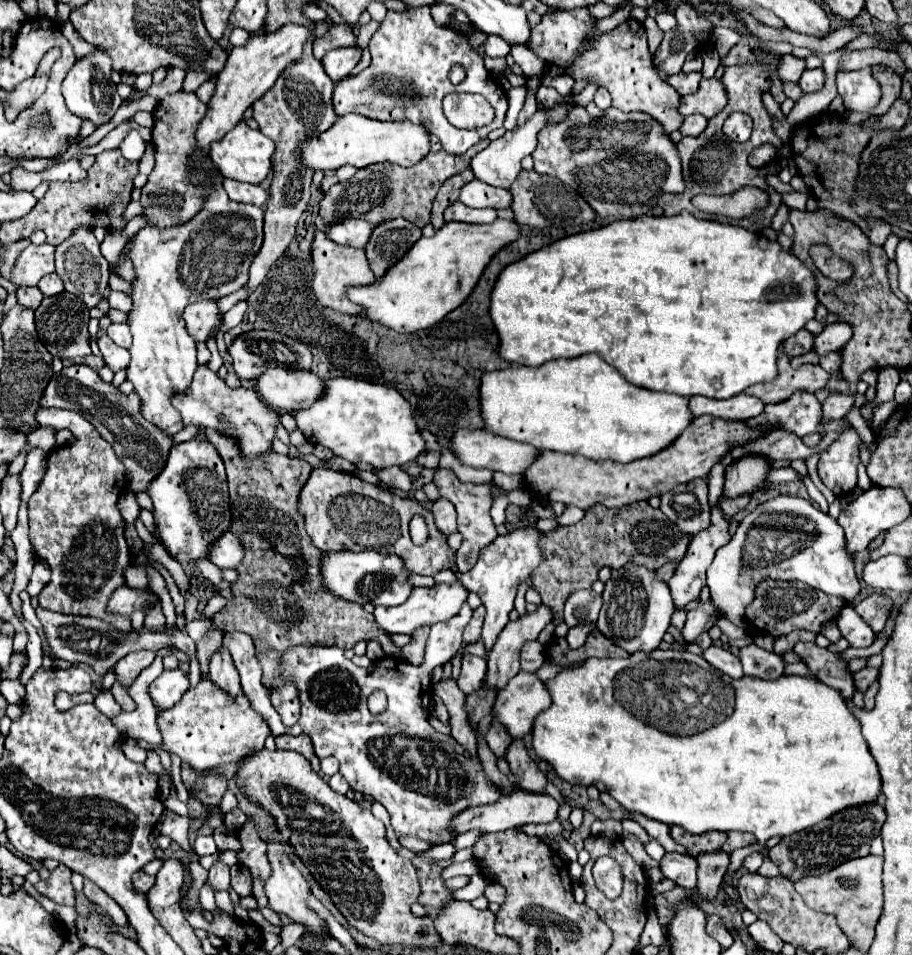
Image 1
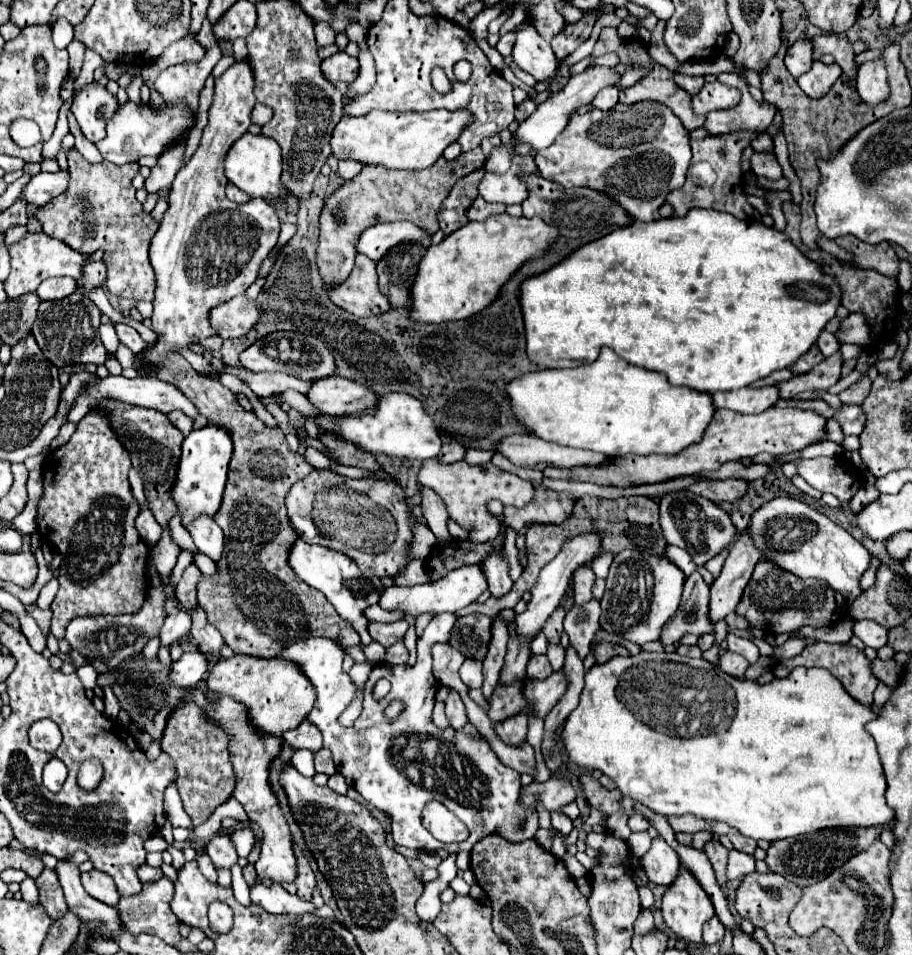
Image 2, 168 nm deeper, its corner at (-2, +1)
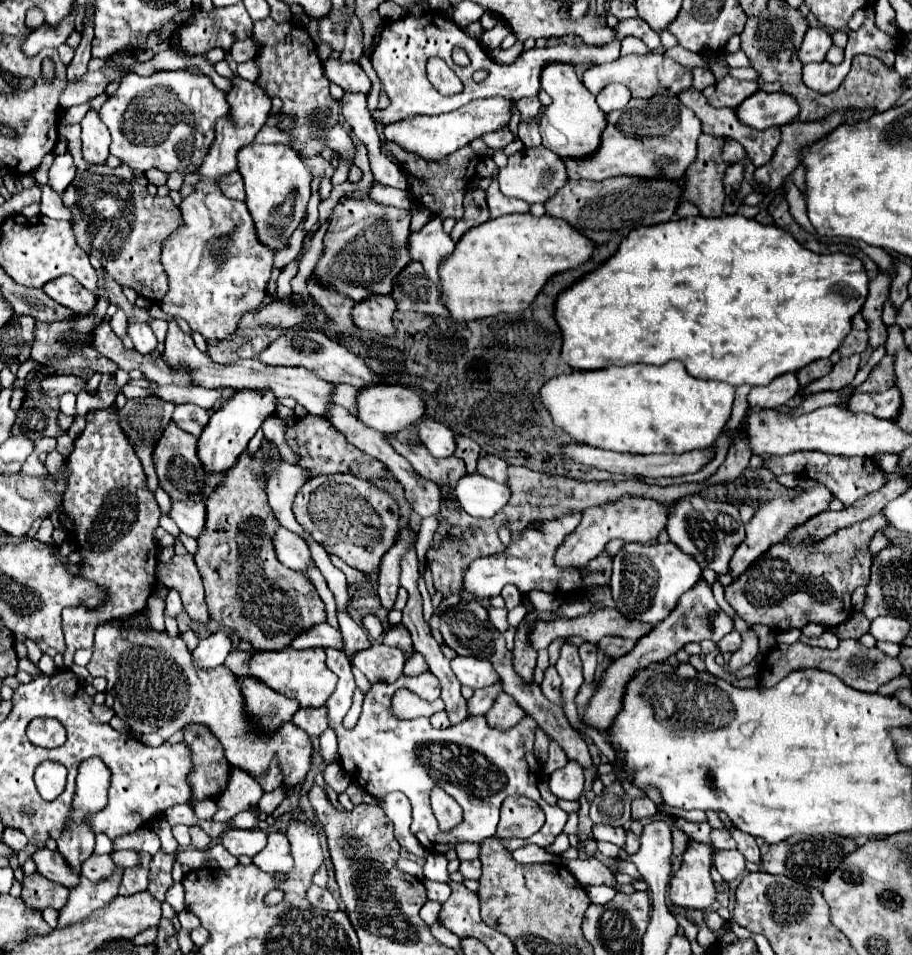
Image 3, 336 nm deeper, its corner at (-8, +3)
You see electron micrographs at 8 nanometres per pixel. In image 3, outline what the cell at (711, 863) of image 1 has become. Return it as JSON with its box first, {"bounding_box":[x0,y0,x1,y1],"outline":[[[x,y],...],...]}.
{"bounding_box":[712,829,736,851],"outline":[[[712,829],[712,845],[714,845],[718,851],[736,849],[736,841],[730,837],[730,833],[728,833],[726,829],[722,829],[722,831]]]}

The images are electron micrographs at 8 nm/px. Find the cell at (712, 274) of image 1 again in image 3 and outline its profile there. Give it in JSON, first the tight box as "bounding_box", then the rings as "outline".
{"bounding_box":[554,215,866,387],"outline":[[[724,215],[724,217],[686,217],[678,221],[666,221],[658,225],[640,225],[624,237],[616,249],[616,253],[606,259],[600,267],[586,273],[578,283],[572,283],[558,295],[554,305],[554,319],[562,331],[562,361],[566,361],[576,371],[592,371],[604,369],[610,365],[626,365],[626,363],[652,363],[664,365],[672,359],[682,361],[686,371],[696,379],[706,381],[724,381],[734,387],[738,385],[768,385],[774,377],[790,371],[798,371],[804,365],[830,357],[842,343],[842,339],[850,333],[850,321],[860,311],[866,301],[866,269],[860,259],[844,253],[834,255],[818,255],[802,247],[788,231],[762,225],[756,219],[746,219],[742,215]]]}

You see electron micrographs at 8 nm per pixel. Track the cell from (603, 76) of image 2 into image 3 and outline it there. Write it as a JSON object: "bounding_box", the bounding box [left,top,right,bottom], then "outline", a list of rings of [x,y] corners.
{"bounding_box":[582,53,692,99],"outline":[[[646,53],[646,55],[624,55],[612,63],[592,65],[590,69],[584,71],[582,83],[592,95],[598,95],[610,83],[622,83],[630,89],[632,97],[648,99],[652,95],[678,95],[680,91],[692,85],[692,75],[688,69],[674,63],[672,59],[664,59],[660,53]]]}

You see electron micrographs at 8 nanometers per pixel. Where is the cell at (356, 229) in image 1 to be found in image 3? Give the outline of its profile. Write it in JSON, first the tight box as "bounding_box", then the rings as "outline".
{"bounding_box":[410,217,454,283],"outline":[[[434,217],[420,231],[410,233],[410,257],[422,261],[428,277],[438,283],[438,263],[454,251],[454,241],[442,231],[442,219]]]}

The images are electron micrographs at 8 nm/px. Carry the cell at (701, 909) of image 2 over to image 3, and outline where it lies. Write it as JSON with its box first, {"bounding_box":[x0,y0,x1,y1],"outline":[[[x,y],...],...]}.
{"bounding_box":[670,841,716,909],"outline":[[[692,841],[684,853],[682,867],[670,881],[670,899],[684,909],[710,909],[716,901],[716,887],[710,877],[712,851],[704,843]]]}

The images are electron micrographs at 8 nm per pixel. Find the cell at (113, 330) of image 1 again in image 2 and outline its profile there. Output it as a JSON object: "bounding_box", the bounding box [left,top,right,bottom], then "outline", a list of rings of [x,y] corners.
{"bounding_box":[116,325,146,353],"outline":[[[116,325],[116,333],[118,333],[118,339],[132,351],[132,353],[142,353],[146,349],[146,343],[144,339],[136,333],[136,329],[128,327],[128,325]]]}

